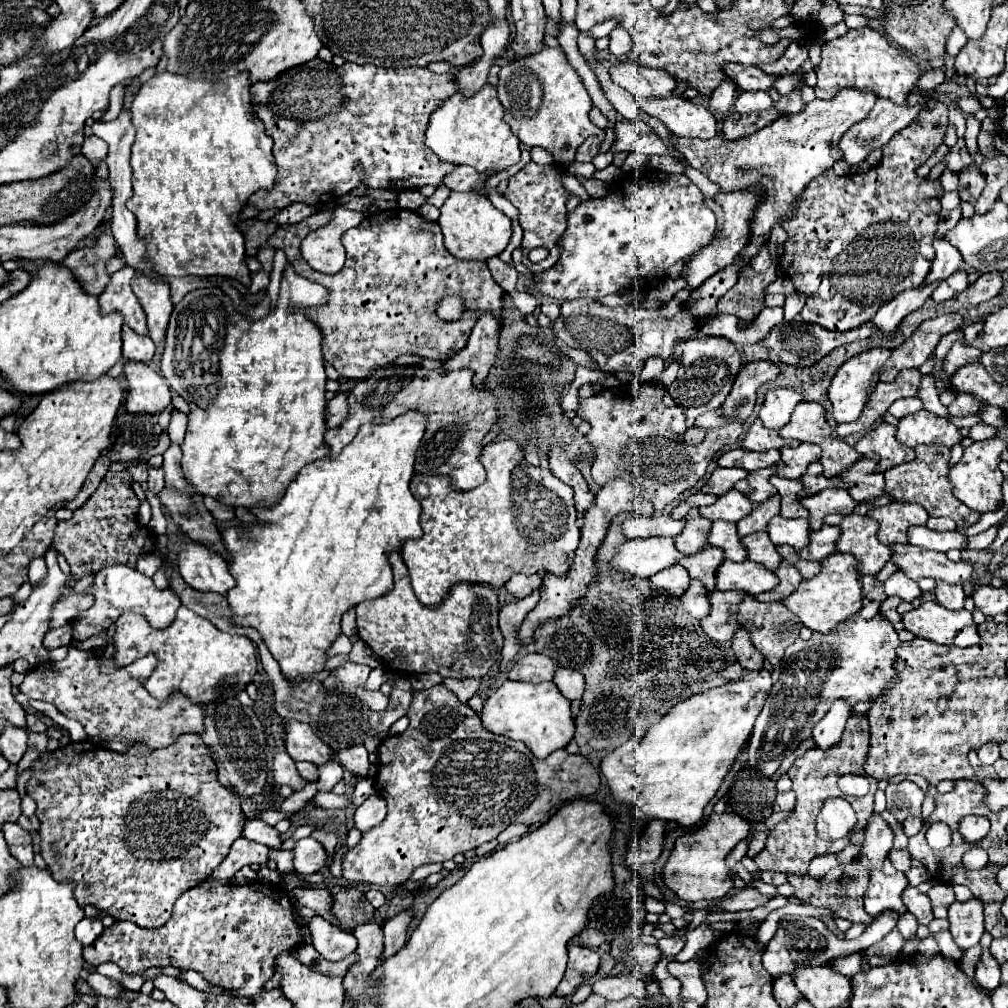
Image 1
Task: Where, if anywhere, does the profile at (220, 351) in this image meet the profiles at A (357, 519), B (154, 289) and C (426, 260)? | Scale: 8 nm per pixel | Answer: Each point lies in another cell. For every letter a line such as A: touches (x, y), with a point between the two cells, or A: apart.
A: touches (297, 473)
B: touches (167, 327)
C: touches (316, 306)

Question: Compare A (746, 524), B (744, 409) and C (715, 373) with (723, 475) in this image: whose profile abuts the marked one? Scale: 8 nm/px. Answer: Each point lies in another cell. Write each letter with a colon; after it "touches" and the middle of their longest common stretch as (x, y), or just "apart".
A: apart
B: apart
C: apart

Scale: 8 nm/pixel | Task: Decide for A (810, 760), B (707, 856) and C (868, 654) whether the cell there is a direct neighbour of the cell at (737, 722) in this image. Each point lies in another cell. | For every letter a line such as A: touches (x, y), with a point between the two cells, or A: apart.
A: apart
B: touches (699, 823)
C: touches (760, 710)

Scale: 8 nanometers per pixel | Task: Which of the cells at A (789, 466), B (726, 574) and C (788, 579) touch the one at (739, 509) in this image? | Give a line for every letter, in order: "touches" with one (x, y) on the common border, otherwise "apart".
A: apart
B: apart
C: apart

